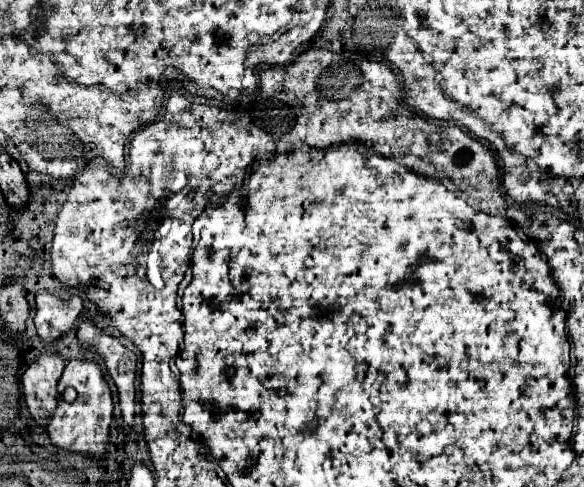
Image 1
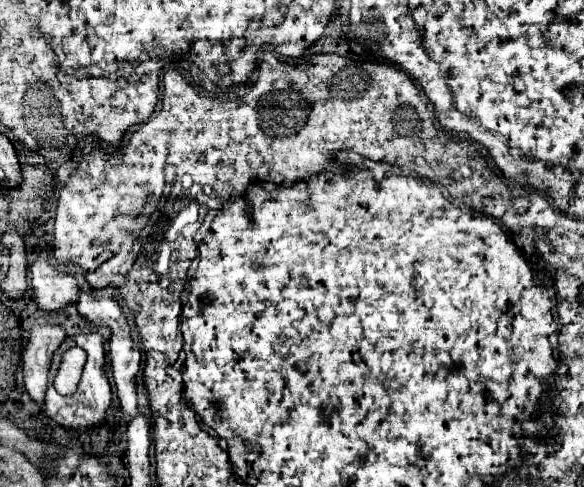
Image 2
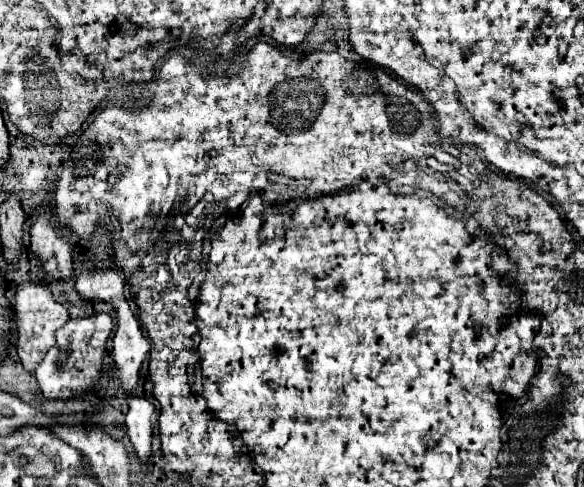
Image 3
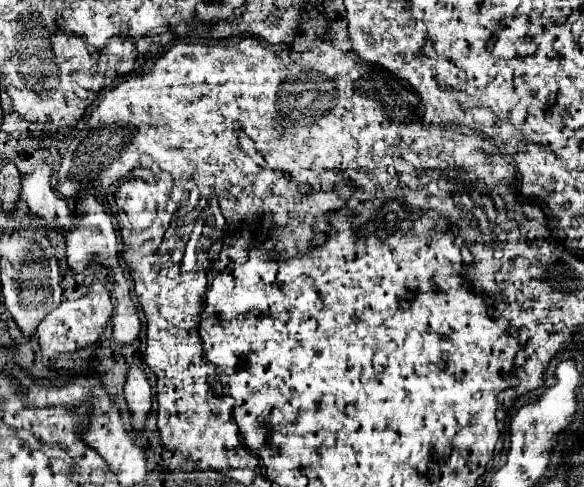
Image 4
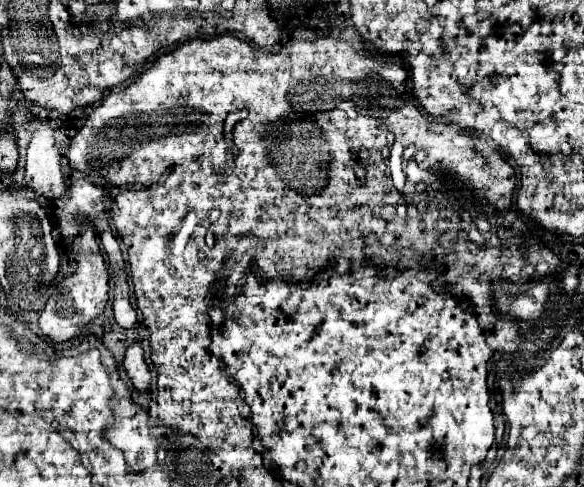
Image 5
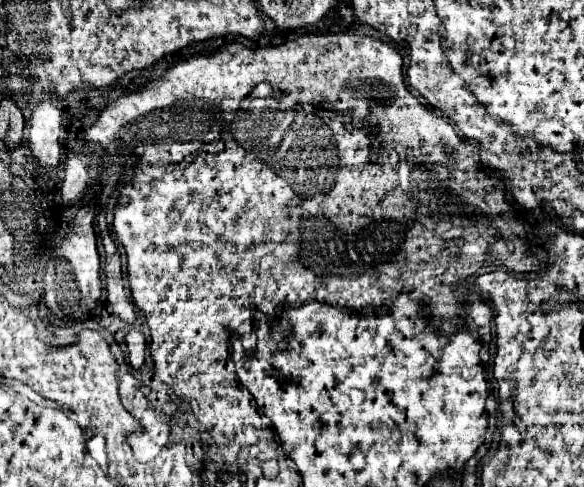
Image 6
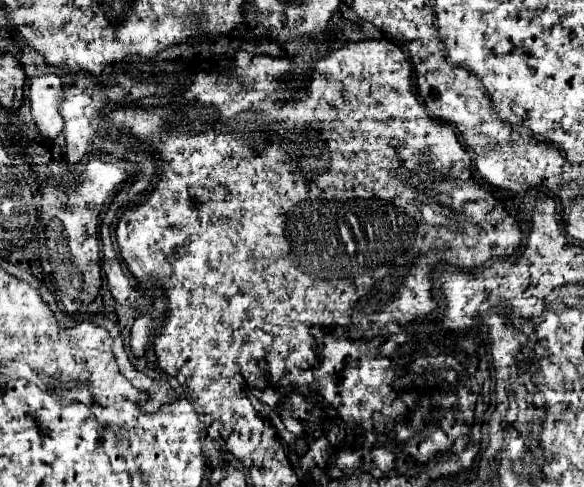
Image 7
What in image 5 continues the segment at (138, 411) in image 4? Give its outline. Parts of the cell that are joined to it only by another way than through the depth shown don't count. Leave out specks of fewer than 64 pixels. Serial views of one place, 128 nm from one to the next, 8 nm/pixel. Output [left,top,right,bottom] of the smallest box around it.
[124,342,150,392]

